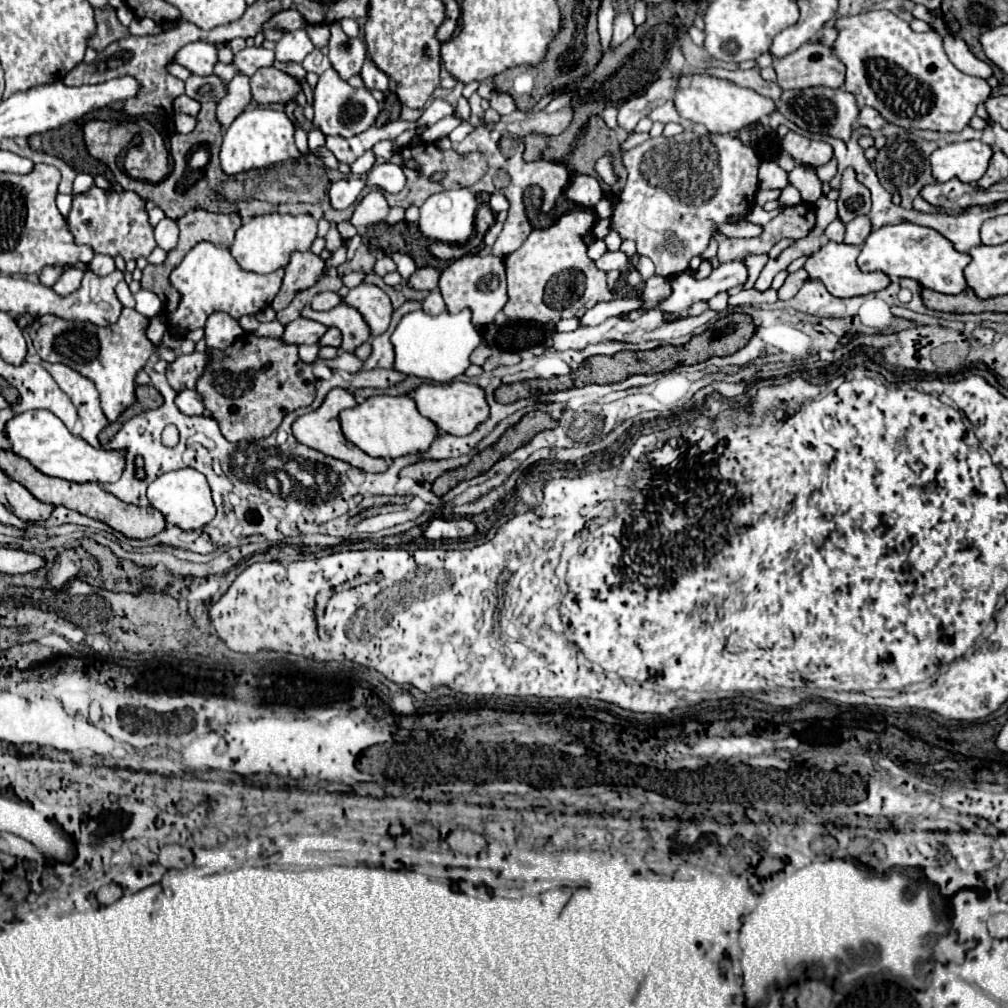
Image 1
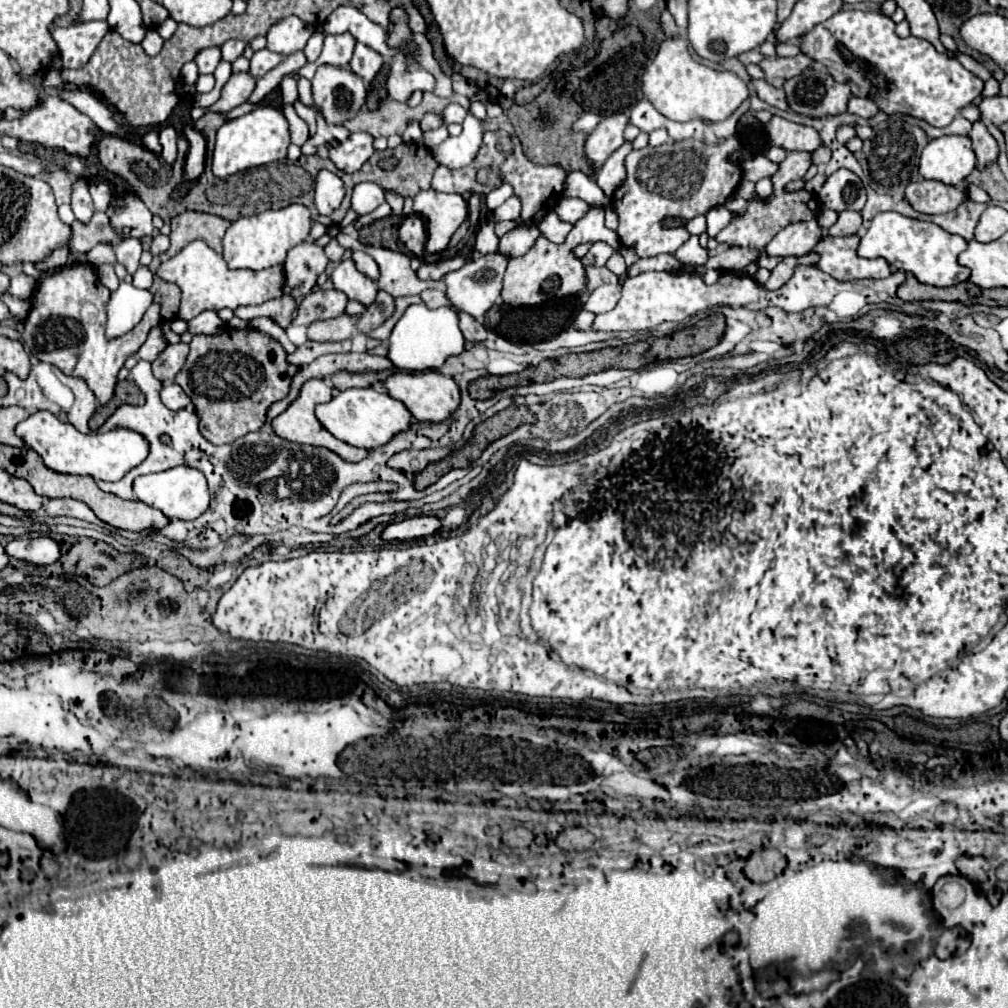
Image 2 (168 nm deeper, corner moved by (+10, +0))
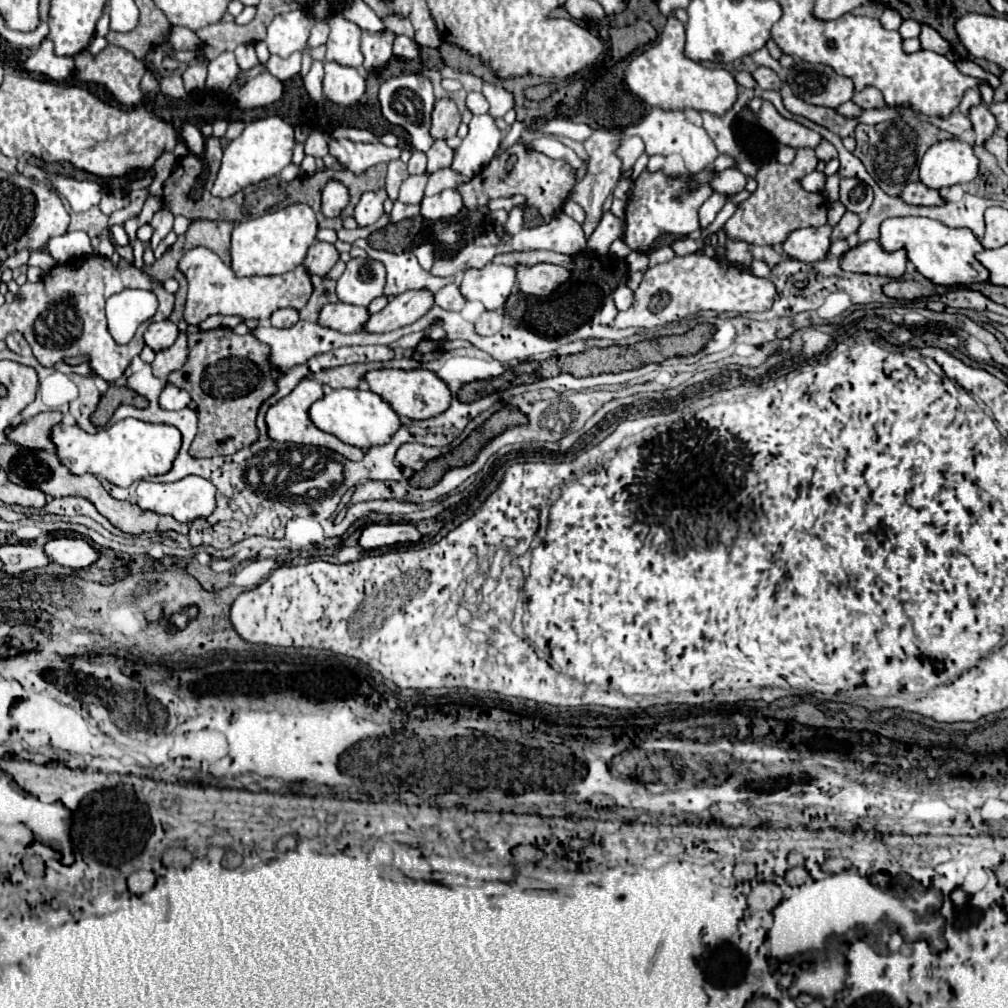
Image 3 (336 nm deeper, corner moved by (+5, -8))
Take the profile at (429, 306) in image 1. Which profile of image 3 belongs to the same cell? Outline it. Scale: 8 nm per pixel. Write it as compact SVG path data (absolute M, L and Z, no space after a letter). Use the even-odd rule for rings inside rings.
M450 283L436 293L436 305L442 307L442 309L448 309L448 311L462 311L464 305L466 305L466 299L460 293L458 285Z

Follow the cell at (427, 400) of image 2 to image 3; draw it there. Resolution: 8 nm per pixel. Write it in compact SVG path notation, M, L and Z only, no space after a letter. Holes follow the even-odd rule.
M376 369L364 375L364 381L370 385L370 391L380 395L390 407L408 419L430 419L450 407L450 391L442 379L426 369Z

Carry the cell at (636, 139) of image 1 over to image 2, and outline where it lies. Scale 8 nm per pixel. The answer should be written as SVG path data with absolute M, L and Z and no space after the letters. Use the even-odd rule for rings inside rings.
M625 141L617 151L613 151L609 155L609 159L605 161L605 165L601 167L601 171L597 173L597 185L605 191L607 197L613 195L613 191L621 185L621 181L625 179L625 169L623 169L623 159L627 157L627 153L631 151L631 143Z

